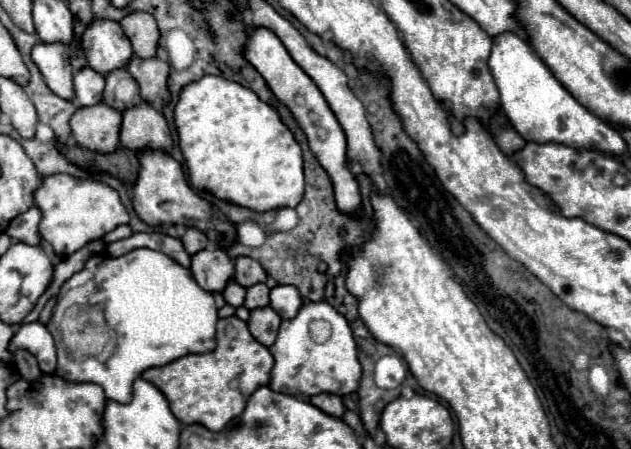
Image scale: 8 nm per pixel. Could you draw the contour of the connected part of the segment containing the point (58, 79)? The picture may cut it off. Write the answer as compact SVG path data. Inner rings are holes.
M39 42L31 50L31 58L41 70L47 86L65 100L73 100L73 68L69 64L69 52L63 44Z

